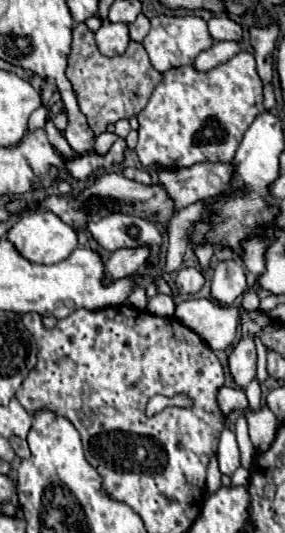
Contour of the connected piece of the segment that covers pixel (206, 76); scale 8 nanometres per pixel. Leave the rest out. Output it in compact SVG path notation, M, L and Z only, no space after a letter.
M241 50L237 56L227 60L221 66L215 66L209 72L197 72L193 66L173 68L163 74L161 84L149 98L145 110L137 116L139 120L139 142L137 156L143 166L161 170L173 168L189 168L197 162L225 162L233 160L235 150L253 120L263 112L263 84L255 72L255 56L251 52Z

